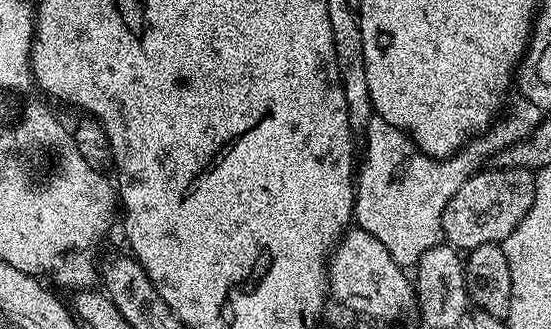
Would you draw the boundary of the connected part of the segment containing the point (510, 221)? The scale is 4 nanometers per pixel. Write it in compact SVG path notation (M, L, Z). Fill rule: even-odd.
M492 167L490 170L482 170L470 176L468 181L453 198L450 198L448 205L445 206L443 214L443 235L446 243L456 250L470 250L477 246L486 244L497 244L502 242L506 236L513 234L525 214L529 214L529 206L533 206L535 197L535 177L526 168L501 168Z

